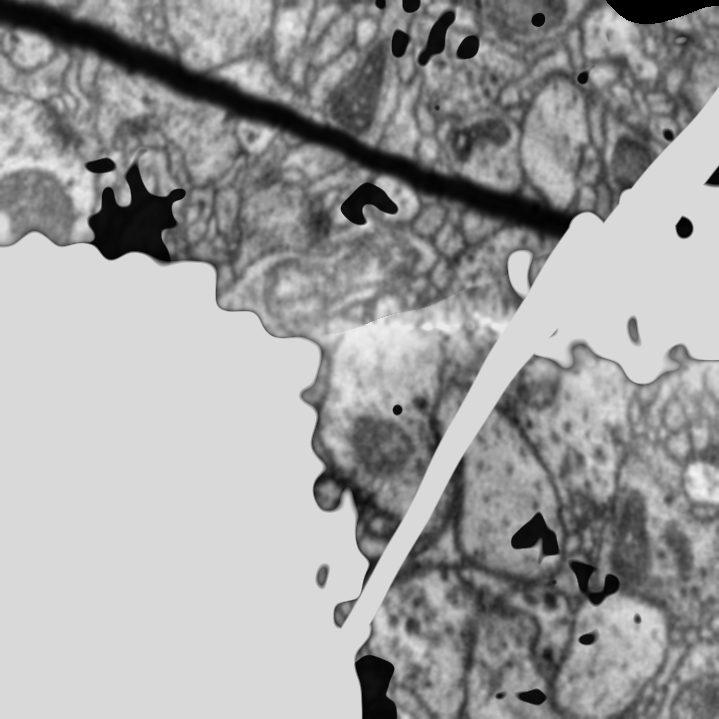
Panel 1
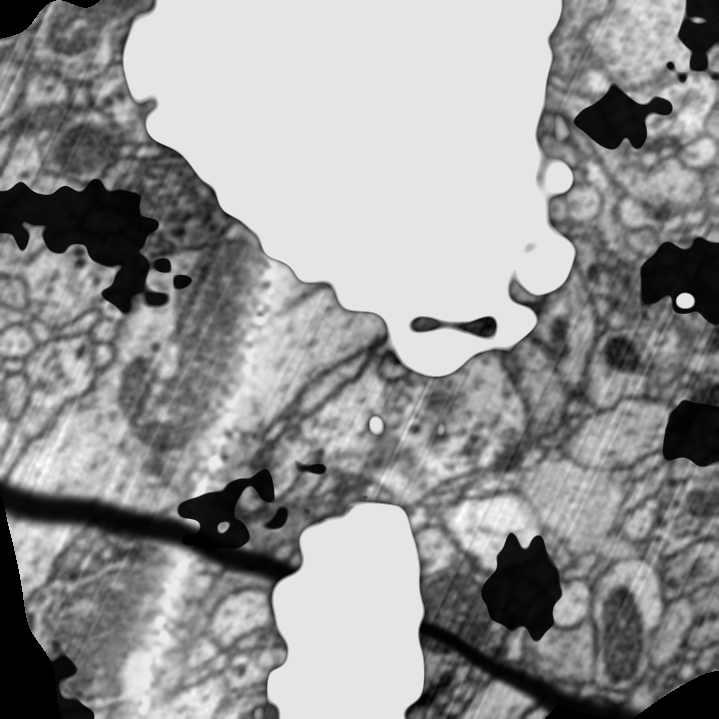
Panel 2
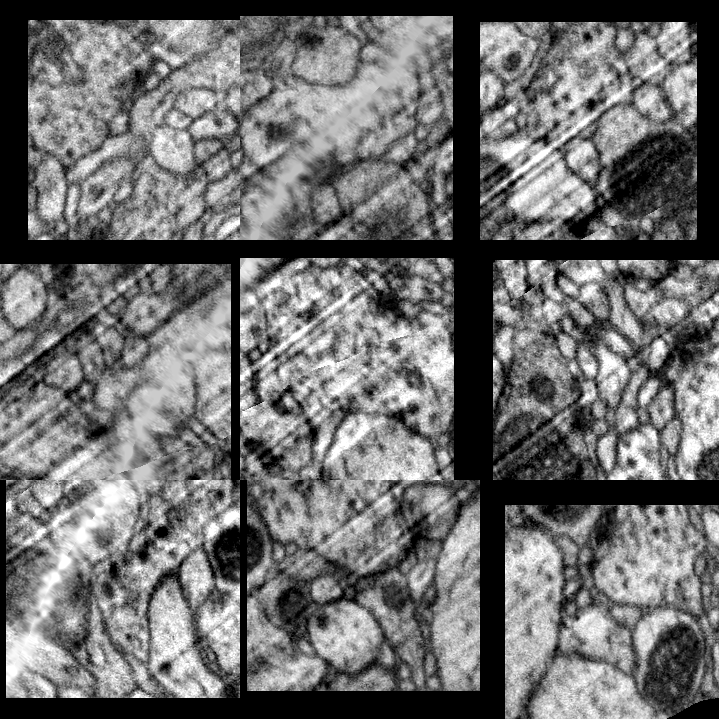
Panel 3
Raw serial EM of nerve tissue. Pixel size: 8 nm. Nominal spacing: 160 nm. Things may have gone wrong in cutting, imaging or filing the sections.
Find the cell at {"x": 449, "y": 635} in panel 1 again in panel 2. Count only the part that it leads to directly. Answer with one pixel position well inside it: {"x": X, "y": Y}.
{"x": 62, "y": 369}

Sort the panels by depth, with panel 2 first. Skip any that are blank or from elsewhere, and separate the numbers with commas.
2, 1, 3

